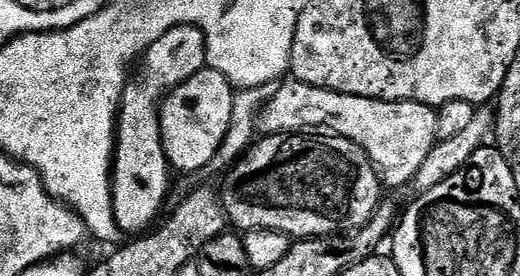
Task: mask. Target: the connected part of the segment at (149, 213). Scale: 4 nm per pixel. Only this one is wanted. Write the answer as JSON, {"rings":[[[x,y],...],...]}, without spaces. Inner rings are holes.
{"rings":[[[175,27],[164,31],[158,41],[148,46],[142,56],[144,68],[140,76],[137,79],[135,76],[125,86],[124,96],[120,99],[116,150],[112,161],[112,208],[121,232],[147,232],[153,226],[151,223],[163,213],[173,172],[170,170],[168,154],[164,151],[164,134],[160,128],[162,97],[167,96],[173,87],[182,85],[199,71],[205,70],[207,61],[204,35],[199,27]]]}

